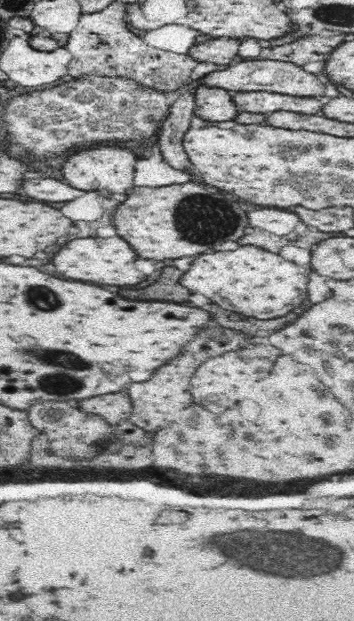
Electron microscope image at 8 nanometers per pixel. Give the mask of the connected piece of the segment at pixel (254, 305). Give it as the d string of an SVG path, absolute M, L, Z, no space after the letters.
M243 245L237 251L217 251L213 255L199 255L191 269L181 277L181 285L189 291L203 293L219 307L243 313L255 319L283 317L299 307L307 297L307 269L285 261L283 257Z

